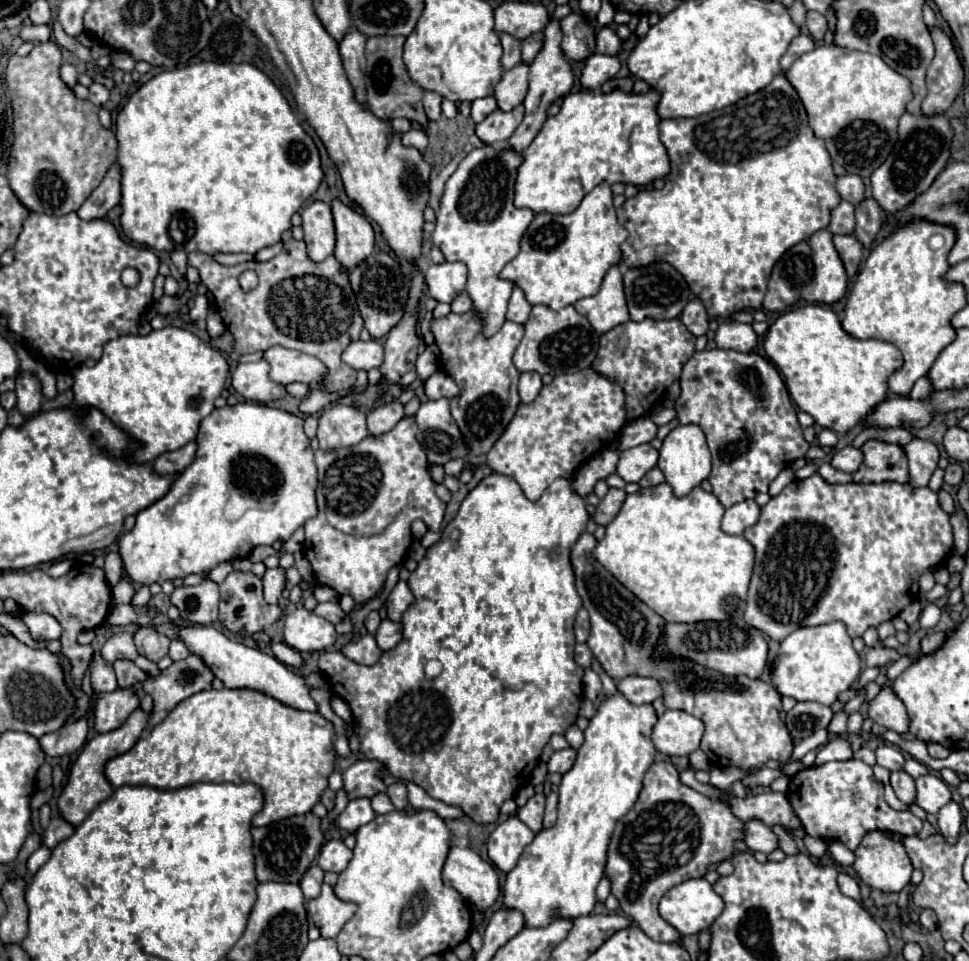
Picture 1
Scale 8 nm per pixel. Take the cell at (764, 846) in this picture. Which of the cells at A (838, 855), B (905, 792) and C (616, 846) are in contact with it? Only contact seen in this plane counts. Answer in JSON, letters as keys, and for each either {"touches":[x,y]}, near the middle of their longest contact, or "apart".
{"A":"apart","B":"apart","C":{"touches":[743,830]}}

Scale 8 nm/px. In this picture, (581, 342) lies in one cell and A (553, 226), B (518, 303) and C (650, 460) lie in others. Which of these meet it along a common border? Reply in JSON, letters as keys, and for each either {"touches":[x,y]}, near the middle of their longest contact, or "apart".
{"A":{"touches":[551,308]},"B":{"touches":[528,315]},"C":"apart"}

